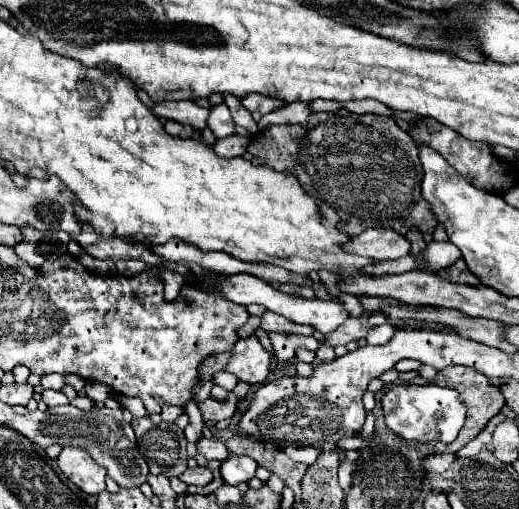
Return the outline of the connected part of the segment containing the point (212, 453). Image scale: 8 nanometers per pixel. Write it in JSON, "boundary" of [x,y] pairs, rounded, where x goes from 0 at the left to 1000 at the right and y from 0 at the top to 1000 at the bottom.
{"boundary":[[[389,859],[382,866],[382,890],[393,894],[397,902],[416,902],[416,906],[435,906],[439,902],[439,886],[435,874],[420,862],[397,862]]]}

